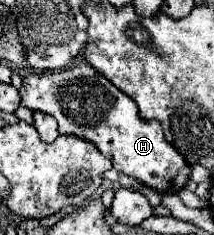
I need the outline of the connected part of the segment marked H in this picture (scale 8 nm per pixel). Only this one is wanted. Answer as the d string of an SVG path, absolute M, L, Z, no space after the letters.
M78 63L78 67L68 67L54 73L32 73L24 77L20 95L22 105L26 105L30 111L52 115L58 121L60 133L78 135L92 141L102 155L112 159L116 171L138 179L158 193L178 193L186 185L190 167L184 157L164 139L162 125L154 119L142 121L136 103L88 63Z

